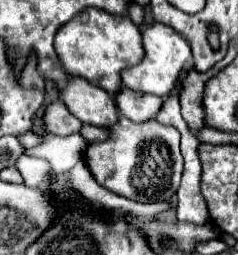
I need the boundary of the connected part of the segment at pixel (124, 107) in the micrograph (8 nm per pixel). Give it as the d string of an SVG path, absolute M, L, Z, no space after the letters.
M123 88L115 96L115 104L117 104L121 116L125 116L133 122L145 122L145 120L153 120L157 116L157 112L161 110L163 98Z

